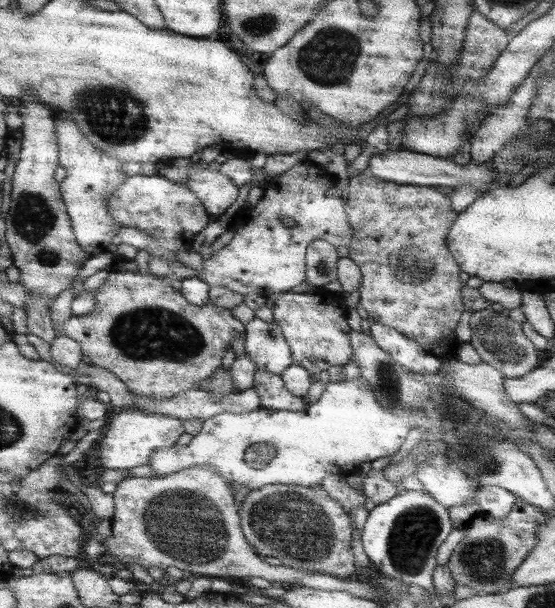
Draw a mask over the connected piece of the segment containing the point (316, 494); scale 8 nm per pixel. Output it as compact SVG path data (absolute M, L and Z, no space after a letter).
M266 486L264 490L246 496L240 512L248 542L264 558L280 558L284 566L310 574L346 578L354 572L350 554L350 516L344 514L342 506L328 498L320 486Z

